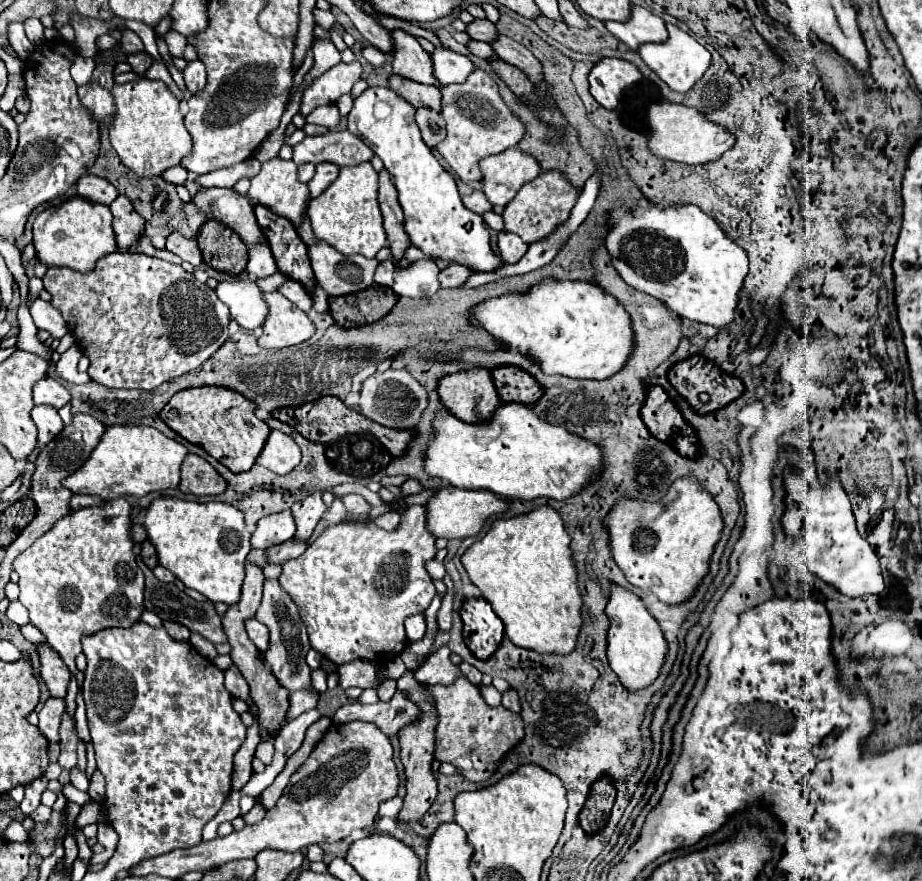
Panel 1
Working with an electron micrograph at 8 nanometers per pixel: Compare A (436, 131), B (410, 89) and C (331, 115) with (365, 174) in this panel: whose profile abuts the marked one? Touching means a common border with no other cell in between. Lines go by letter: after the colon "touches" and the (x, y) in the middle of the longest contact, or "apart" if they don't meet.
A: apart
B: apart
C: apart

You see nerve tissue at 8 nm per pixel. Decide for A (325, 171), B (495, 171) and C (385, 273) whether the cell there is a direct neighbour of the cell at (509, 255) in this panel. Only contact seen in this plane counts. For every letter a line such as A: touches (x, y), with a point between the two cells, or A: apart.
A: apart
B: apart
C: apart

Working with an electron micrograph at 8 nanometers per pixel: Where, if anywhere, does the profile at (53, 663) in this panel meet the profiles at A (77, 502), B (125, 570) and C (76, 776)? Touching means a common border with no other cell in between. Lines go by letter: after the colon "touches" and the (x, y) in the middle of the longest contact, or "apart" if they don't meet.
A: apart
B: touches (64, 662)
C: apart

